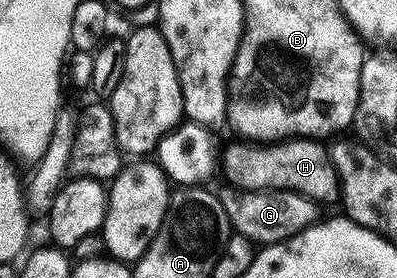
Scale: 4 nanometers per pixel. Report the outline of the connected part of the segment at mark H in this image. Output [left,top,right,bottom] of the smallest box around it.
[220,138,340,203]

